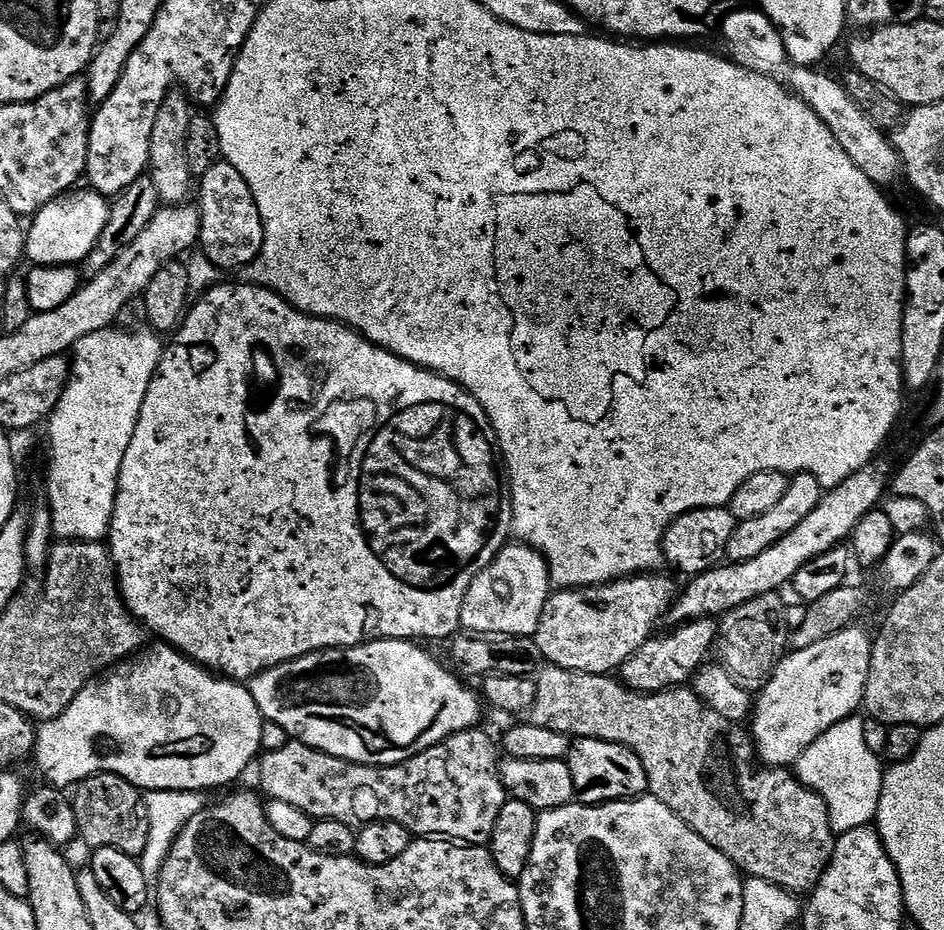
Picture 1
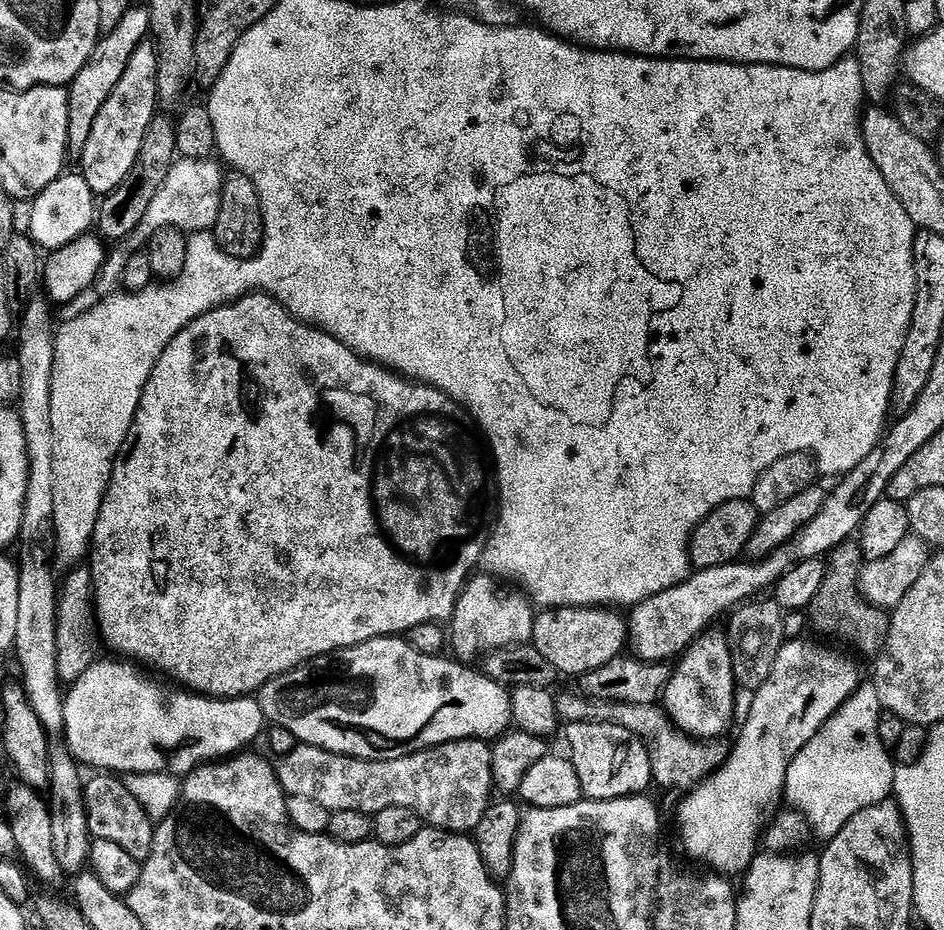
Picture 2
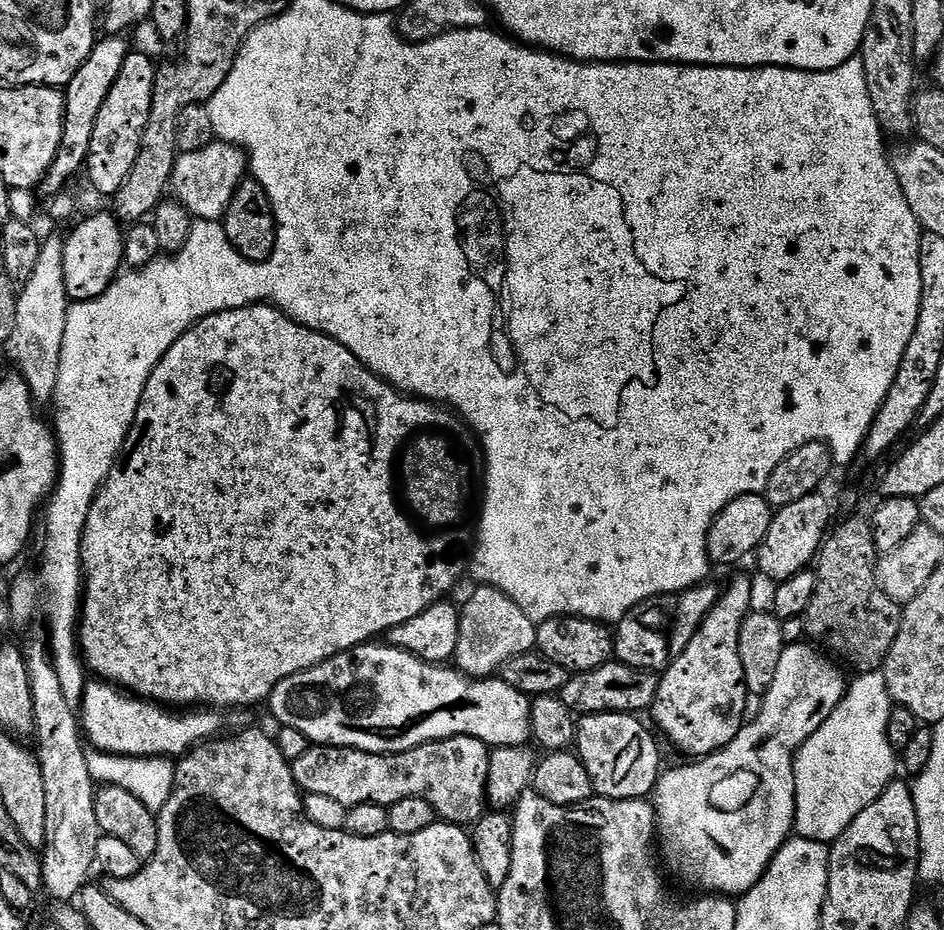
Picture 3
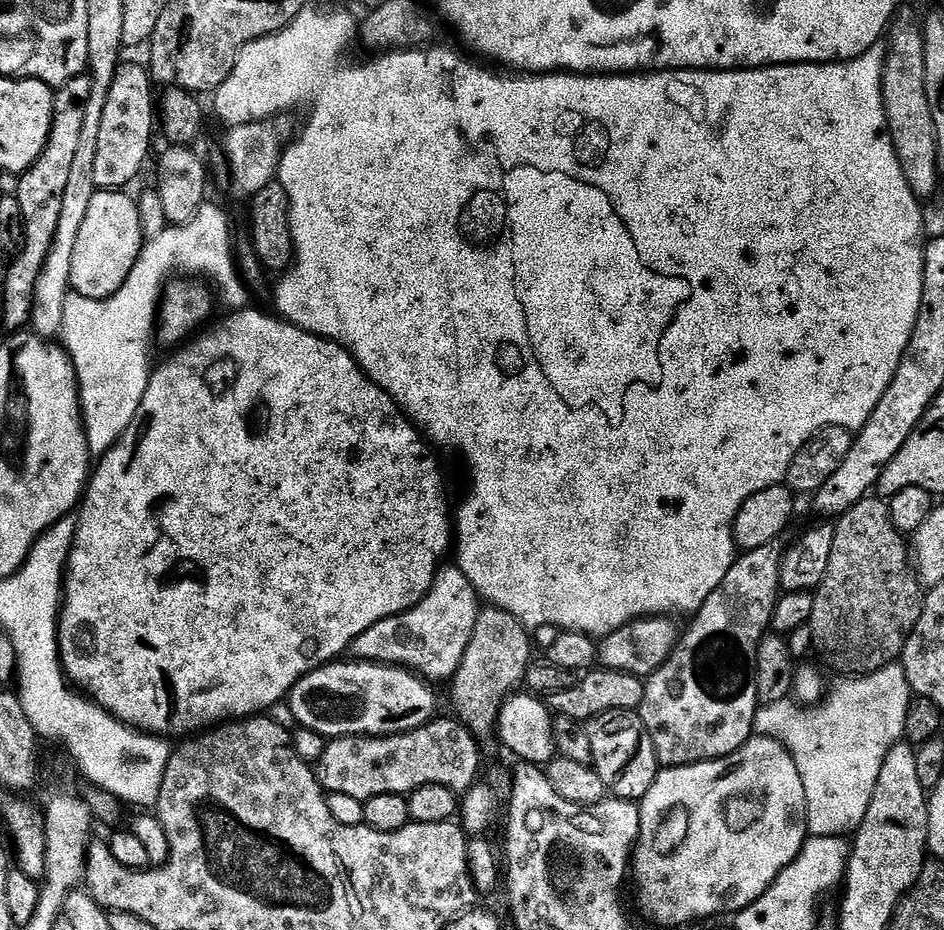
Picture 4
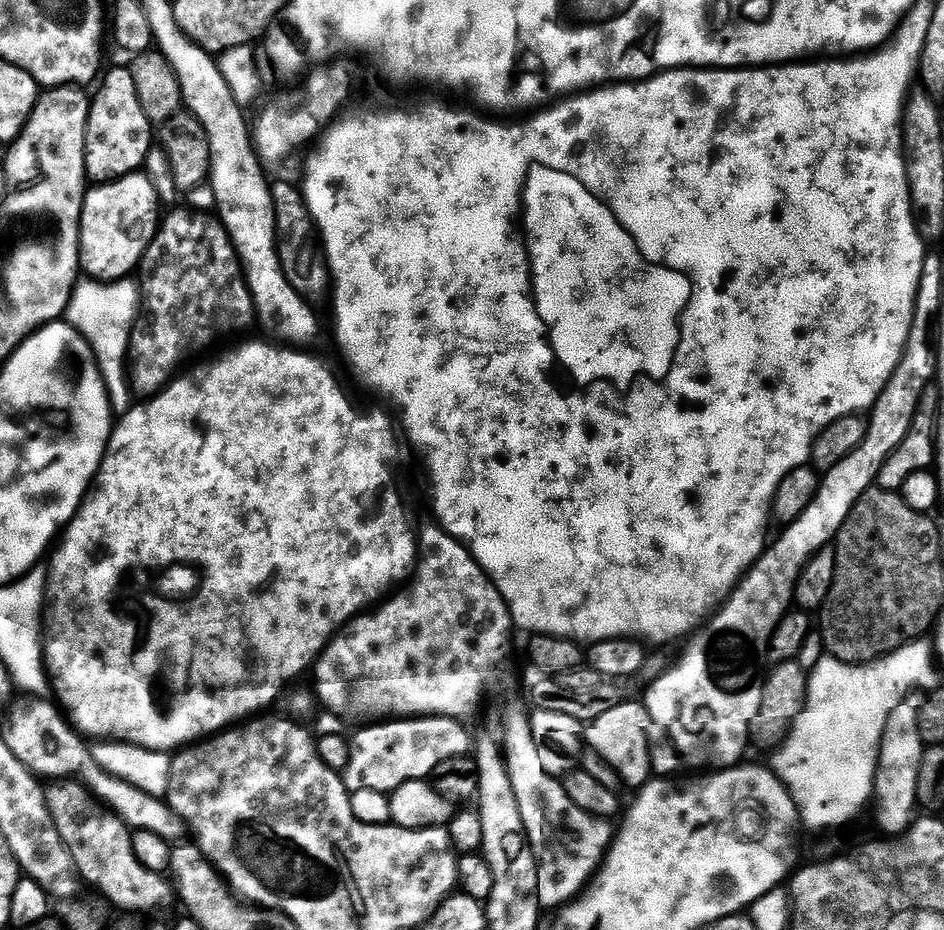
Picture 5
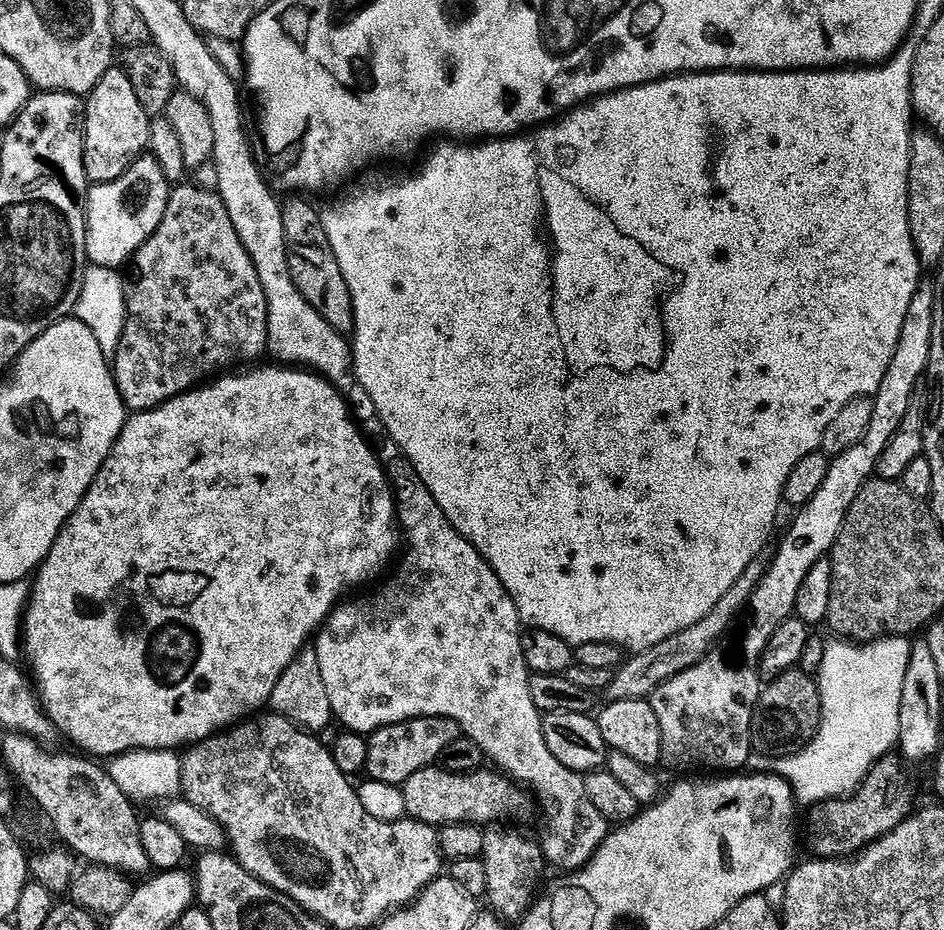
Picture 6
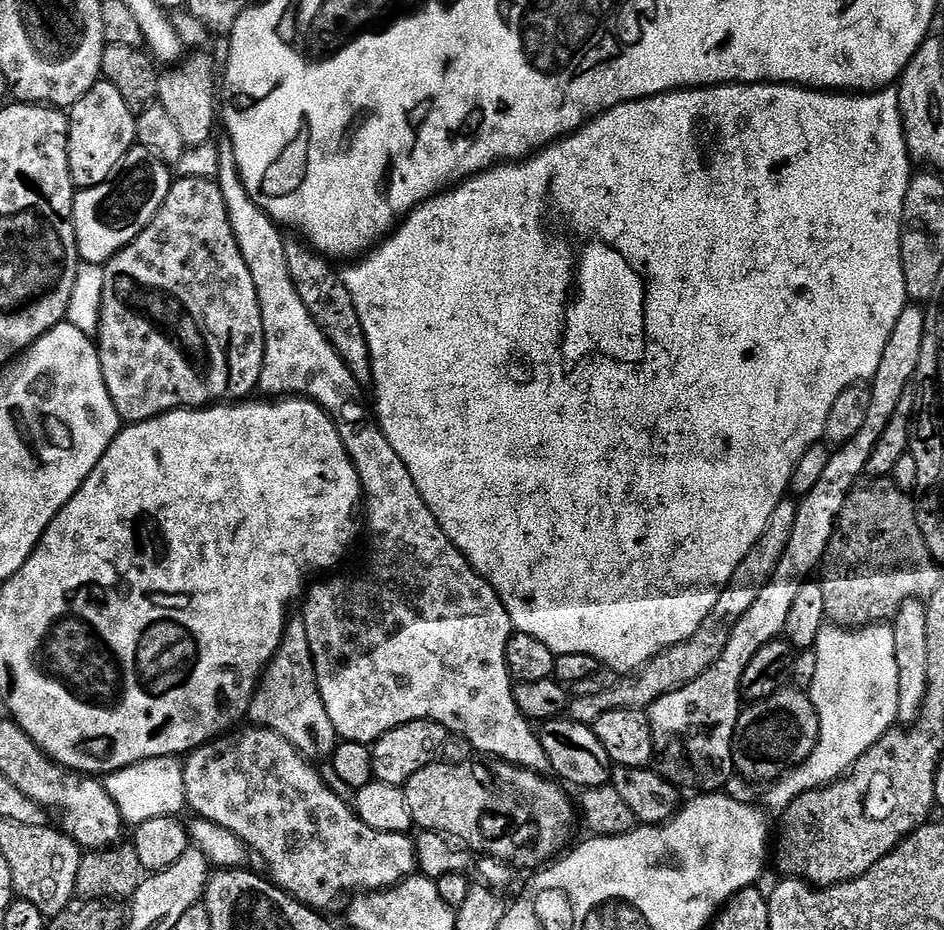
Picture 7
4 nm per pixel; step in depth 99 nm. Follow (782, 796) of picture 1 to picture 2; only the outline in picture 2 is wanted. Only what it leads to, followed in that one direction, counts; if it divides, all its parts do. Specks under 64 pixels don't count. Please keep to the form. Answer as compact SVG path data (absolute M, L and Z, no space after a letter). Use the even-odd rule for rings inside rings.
M583 691L555 693L557 714L565 725L607 722L630 730L643 742L650 754L652 779L664 788L695 789L727 760L729 749L720 738L697 738L684 732L679 724L656 704L612 704L589 698Z

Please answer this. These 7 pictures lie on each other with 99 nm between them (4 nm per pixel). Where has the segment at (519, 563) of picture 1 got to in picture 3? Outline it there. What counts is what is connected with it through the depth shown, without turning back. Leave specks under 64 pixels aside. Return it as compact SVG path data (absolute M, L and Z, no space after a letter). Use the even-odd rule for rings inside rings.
M480 586L477 592L459 609L458 646L454 664L465 676L492 678L500 668L518 654L526 654L536 647L537 621L531 620L502 590Z

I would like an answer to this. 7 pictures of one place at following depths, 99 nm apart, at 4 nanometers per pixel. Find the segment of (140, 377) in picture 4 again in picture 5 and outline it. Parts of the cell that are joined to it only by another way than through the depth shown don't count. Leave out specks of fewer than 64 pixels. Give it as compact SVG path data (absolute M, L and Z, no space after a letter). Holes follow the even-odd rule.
M125 278L115 282L77 283L66 313L67 323L92 349L110 404L120 414L127 412L130 407L130 380L126 375L126 361L130 356L132 330L142 308L142 292L137 281L136 284L134 281L135 279Z

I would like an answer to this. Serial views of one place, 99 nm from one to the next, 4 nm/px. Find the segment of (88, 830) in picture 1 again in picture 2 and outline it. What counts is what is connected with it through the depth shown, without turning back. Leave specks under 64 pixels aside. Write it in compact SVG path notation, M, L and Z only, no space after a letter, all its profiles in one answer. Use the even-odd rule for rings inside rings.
M96 774L92 781L87 781L84 784L84 810L88 835L92 840L115 842L117 846L122 846L122 850L126 850L126 854L130 854L130 858L141 862L150 858L156 824L119 775Z

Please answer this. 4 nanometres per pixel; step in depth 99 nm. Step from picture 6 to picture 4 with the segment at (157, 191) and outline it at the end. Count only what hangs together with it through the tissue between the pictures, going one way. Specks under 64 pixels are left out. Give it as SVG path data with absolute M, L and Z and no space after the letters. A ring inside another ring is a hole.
M98 190L94 198L90 198L86 219L82 221L78 239L74 241L74 258L70 262L71 291L75 295L85 296L87 300L110 298L126 282L130 270L134 270L134 262L144 249L146 235L144 236L144 224L140 221L140 208L128 194L124 190Z

